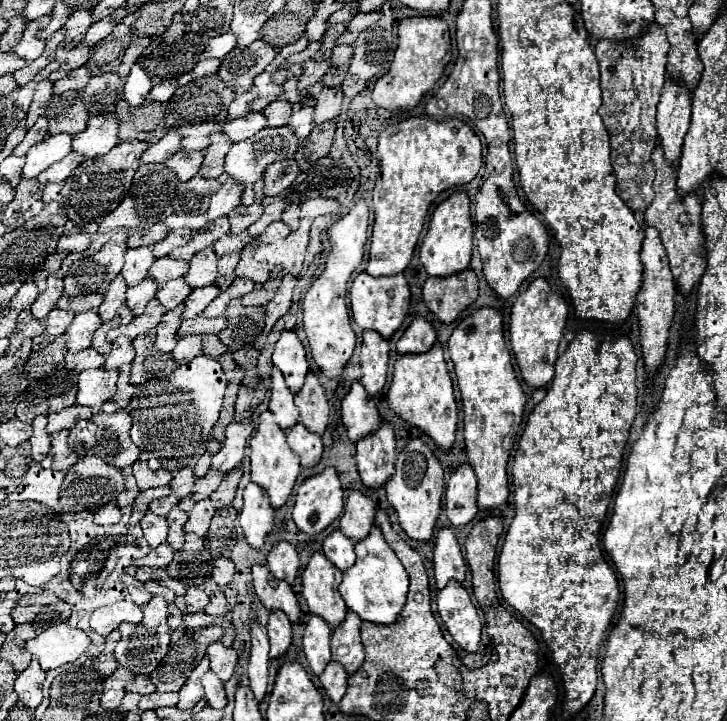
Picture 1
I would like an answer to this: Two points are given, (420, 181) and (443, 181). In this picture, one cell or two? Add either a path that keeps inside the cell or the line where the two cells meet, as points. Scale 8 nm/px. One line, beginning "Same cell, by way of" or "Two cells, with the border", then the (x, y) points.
Same cell, by way of (441, 186)

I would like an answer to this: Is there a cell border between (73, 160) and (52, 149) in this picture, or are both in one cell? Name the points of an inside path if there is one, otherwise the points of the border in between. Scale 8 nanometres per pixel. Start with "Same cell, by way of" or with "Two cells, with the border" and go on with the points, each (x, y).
Two cells, with the border (39, 178), (50, 165), (57, 163), (60, 159), (73, 152)

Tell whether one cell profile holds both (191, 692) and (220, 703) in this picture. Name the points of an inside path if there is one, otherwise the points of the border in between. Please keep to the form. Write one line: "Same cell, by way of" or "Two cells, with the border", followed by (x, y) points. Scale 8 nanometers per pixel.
Two cells, with the border (205, 697), (205, 691), (202, 687), (202, 677), (204, 677), (204, 675), (210, 670)

